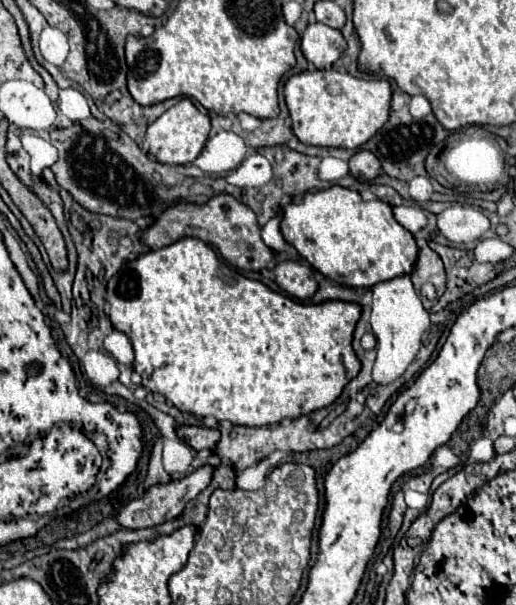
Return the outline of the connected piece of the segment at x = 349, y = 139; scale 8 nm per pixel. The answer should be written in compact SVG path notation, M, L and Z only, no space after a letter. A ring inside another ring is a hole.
M335 68L301 72L287 80L285 102L293 120L293 132L303 144L311 146L335 146L335 148L357 148L365 144L375 132L389 120L391 108L391 84L387 80L363 80ZM327 84L341 84L343 92L331 96Z

